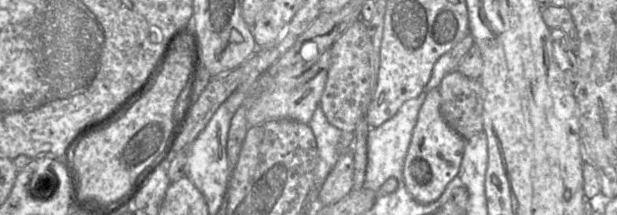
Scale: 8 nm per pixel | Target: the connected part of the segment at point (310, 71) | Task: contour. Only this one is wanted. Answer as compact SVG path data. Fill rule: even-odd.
M328 49L311 65L282 69L272 79L272 85L250 103L246 112L248 125L255 126L273 119L290 119L309 124L315 109L320 104L330 65L331 51Z

